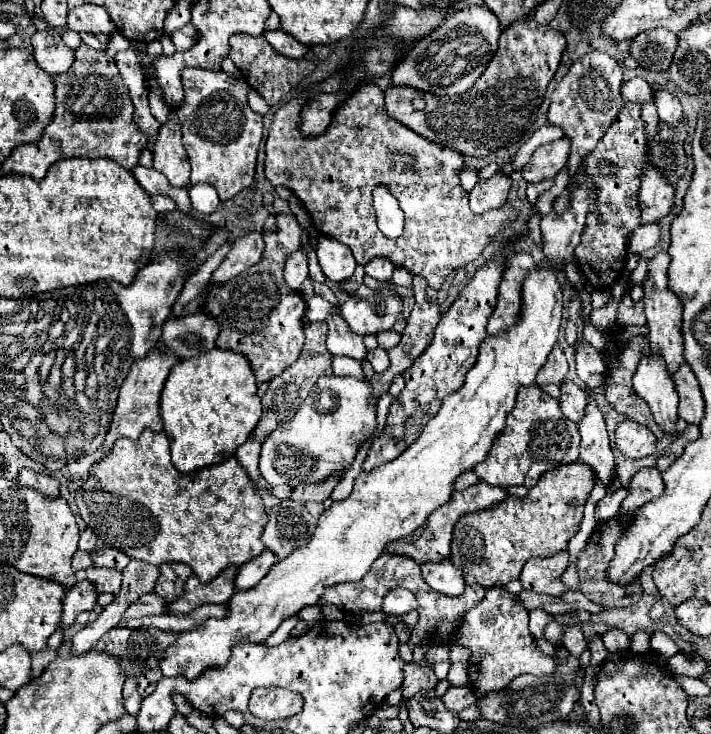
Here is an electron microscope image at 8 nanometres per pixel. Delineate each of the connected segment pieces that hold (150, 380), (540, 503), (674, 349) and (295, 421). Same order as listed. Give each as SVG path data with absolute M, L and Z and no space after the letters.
M153 348L145 358L139 358L133 362L133 366L131 366L127 378L123 380L121 390L119 390L119 400L117 400L117 408L113 414L113 422L109 426L105 442L101 446L101 458L105 458L111 452L115 440L121 436L125 436L129 440L137 440L145 428L153 428L155 432L163 430L163 422L159 416L159 394L163 390L165 378L169 376L169 370L177 362L179 362L179 358L175 358L173 354L161 352L157 348Z
M571 462L567 466L557 466L555 470L543 474L539 482L529 489L526 496L505 498L499 504L493 504L487 510L471 512L459 518L453 530L451 540L451 560L455 566L463 570L467 584L481 584L489 588L493 584L507 584L513 578L519 578L523 564L533 556L553 556L557 552L567 550L569 538L579 530L583 520L583 506L595 486L595 472L591 466L583 462Z
M663 250L659 252L651 262L649 262L649 272L643 282L643 300L645 300L645 314L647 314L647 324L649 324L649 344L655 356L665 360L667 372L673 374L675 368L679 368L685 358L683 358L683 338L681 338L681 300L669 290L667 286L667 268L669 268L669 254Z
M353 376L319 378L299 412L289 422L277 426L263 442L259 458L261 476L271 486L295 486L299 482L321 482L331 474L347 470L359 444L371 438L377 428L375 402L367 380Z

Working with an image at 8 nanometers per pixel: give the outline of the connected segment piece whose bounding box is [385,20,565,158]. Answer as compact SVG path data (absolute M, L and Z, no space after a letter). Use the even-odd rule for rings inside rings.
M535 20L515 22L515 26L507 26L501 32L497 52L469 92L461 96L437 96L407 86L389 86L385 90L387 114L439 146L447 146L463 156L485 158L497 148L519 142L535 124L545 88L561 62L563 50L565 38L561 32L541 26ZM417 96L427 102L423 110L411 106L411 100Z

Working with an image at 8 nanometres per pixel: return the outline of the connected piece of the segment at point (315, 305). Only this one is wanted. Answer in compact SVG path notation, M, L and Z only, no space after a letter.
M313 296L309 302L307 302L307 318L309 322L323 322L325 318L328 318L336 306L329 303L321 296Z

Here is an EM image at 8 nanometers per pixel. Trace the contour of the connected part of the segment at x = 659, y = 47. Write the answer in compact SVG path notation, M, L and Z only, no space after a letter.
M655 28L637 34L631 42L629 54L639 62L641 68L661 72L669 68L675 48L677 48L677 34L671 34L671 30Z

